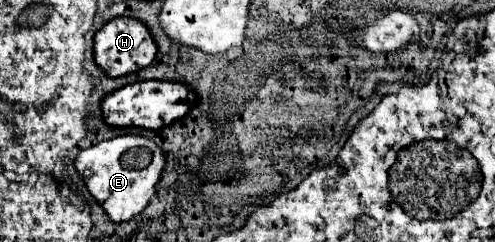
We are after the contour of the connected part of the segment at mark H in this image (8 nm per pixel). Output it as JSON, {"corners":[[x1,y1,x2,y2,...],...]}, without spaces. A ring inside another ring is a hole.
{"corners":[[115,17,95,33,93,53,97,65,105,69,109,77,121,77,149,67,157,55,157,43,143,21,137,21,133,17]]}

